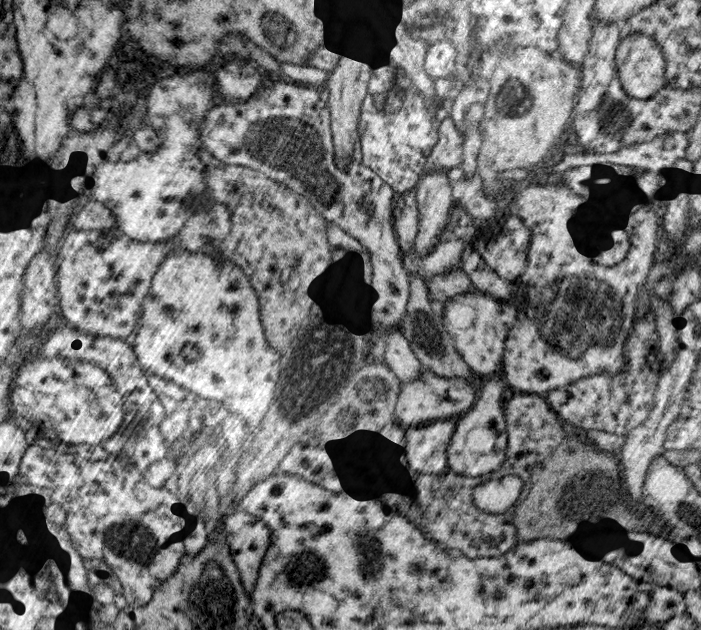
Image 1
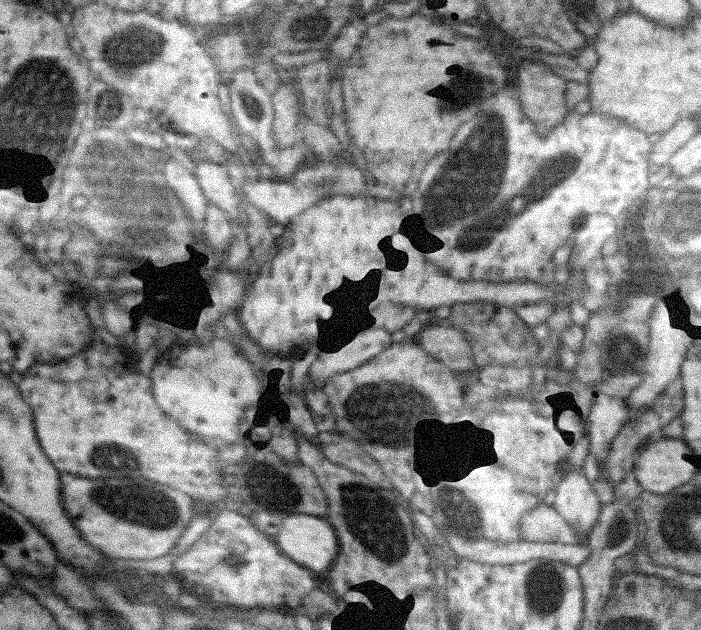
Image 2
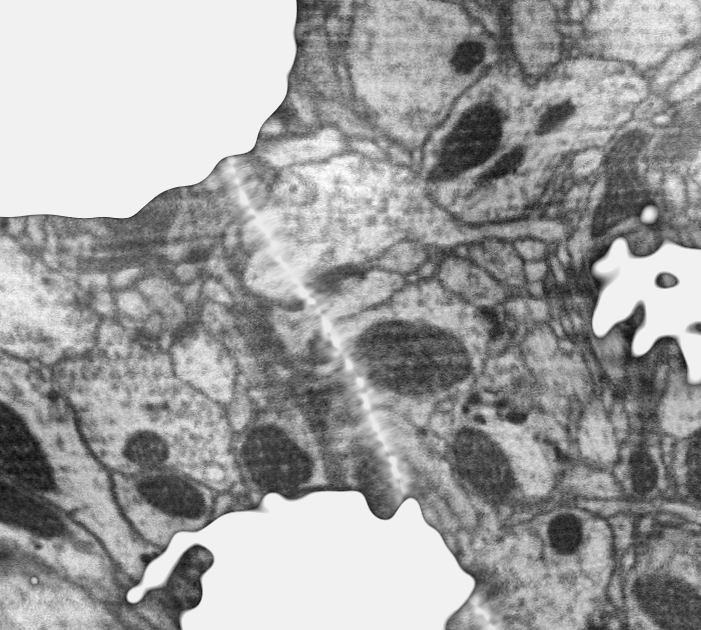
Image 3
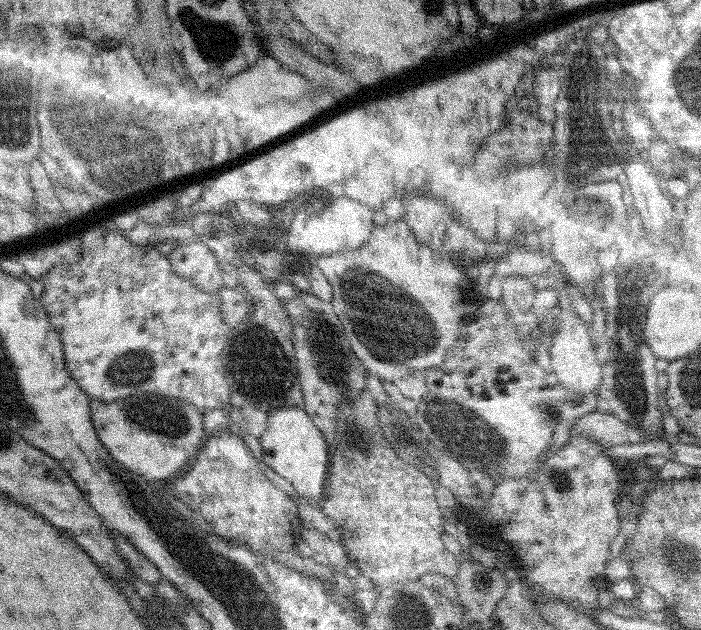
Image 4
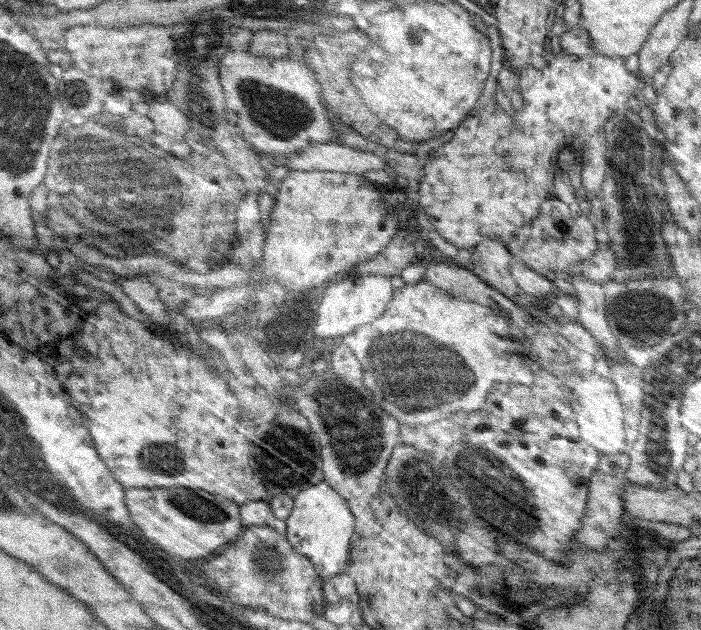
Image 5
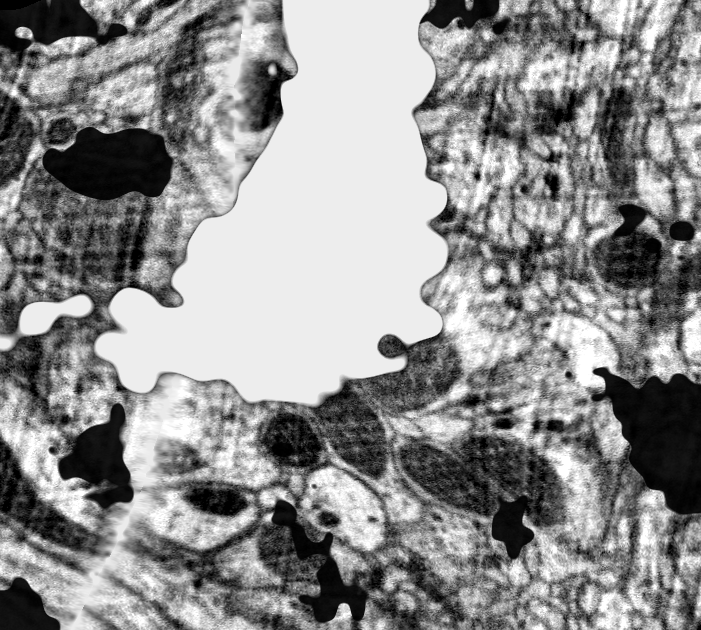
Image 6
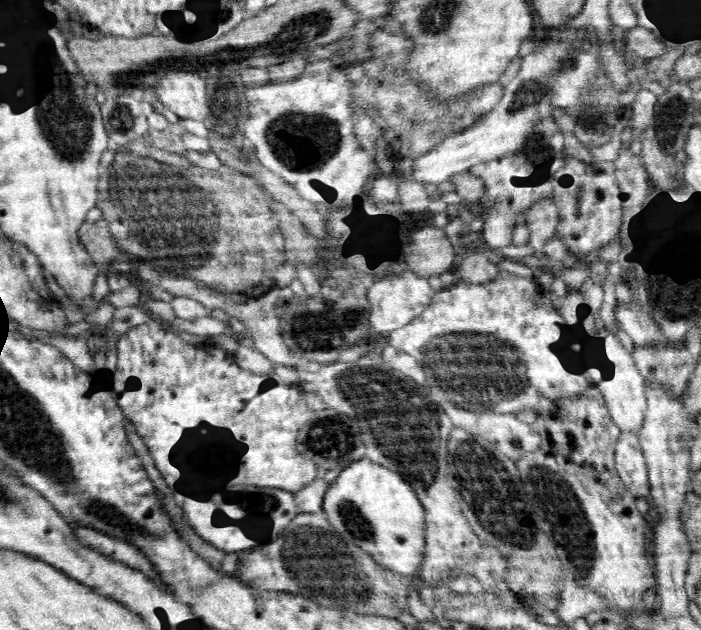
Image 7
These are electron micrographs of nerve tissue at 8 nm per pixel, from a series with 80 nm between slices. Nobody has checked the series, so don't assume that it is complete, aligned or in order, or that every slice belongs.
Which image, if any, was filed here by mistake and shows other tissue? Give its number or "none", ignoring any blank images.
1

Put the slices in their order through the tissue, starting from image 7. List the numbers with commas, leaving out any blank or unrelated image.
7, 6, 5, 4, 3, 2

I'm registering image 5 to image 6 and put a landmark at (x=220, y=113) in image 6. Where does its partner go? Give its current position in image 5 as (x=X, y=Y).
(x=242, y=100)

